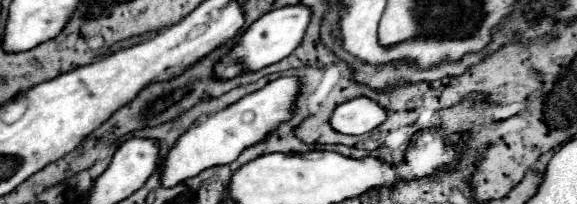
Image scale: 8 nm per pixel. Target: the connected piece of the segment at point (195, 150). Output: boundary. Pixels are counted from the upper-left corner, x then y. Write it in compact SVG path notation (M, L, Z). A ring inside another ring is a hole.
M282 77L268 83L264 89L246 95L224 111L206 117L202 123L194 123L192 129L188 129L170 149L162 169L162 185L174 187L208 167L232 163L246 147L264 141L268 135L272 135L272 131L278 129L278 125L290 121L296 115L296 97L300 91L302 81L298 77Z

